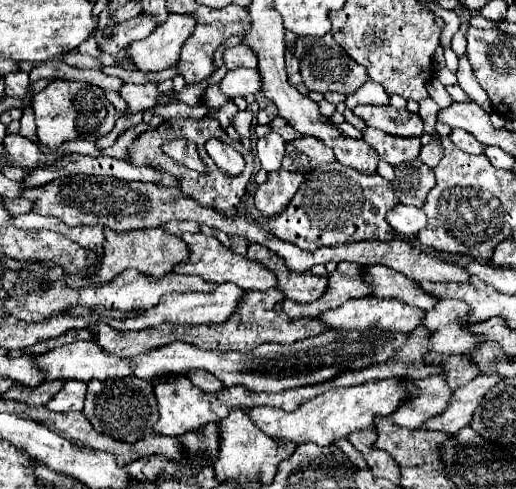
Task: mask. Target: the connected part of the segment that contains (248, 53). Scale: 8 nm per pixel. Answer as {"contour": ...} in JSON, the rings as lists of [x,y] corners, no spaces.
{"contour":[[[245,44],[227,48],[227,50],[223,52],[223,60],[225,60],[227,70],[239,68],[239,66],[249,66],[249,68],[255,68],[255,66],[257,66],[257,56],[255,56],[255,52],[253,52],[251,48],[247,48]]]}

